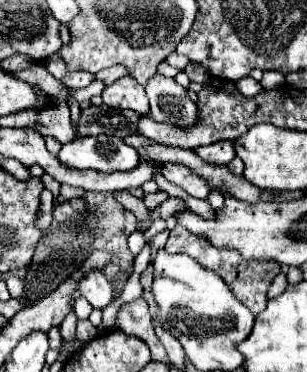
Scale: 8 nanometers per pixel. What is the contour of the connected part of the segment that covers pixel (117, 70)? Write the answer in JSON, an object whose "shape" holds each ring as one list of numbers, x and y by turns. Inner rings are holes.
{"shape":[[112,65,112,67,96,73,96,79,100,79,106,85,112,85,114,81,118,81,120,77,126,77,126,75,130,75,130,73,128,73,128,69,124,69,124,65]]}

